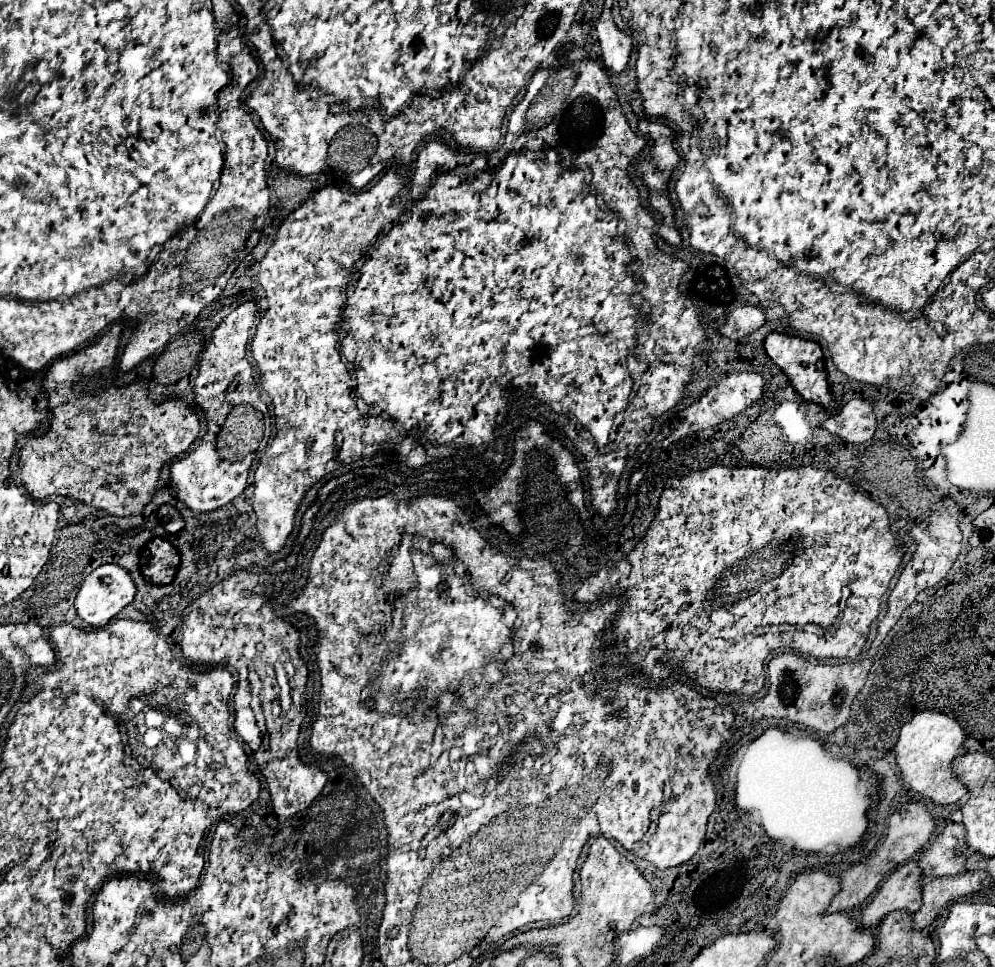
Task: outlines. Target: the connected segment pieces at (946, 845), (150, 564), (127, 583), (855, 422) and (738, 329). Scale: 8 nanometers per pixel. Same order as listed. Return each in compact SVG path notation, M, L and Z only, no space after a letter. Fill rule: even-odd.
M950 823L918 855L918 865L924 875L932 875L932 877L956 875L966 871L964 863L970 855L972 851L966 845L964 825Z
M156 537L142 551L142 575L154 585L168 585L176 577L176 565L180 565L180 553L170 547L170 541Z
M102 565L98 569L94 569L82 583L78 597L76 597L76 609L78 615L90 623L92 627L104 627L110 619L114 619L126 605L130 605L134 601L136 595L136 585L130 577L130 573L126 569L122 569L120 565Z
M852 399L842 405L840 413L828 417L822 427L848 443L866 443L876 431L876 415L868 401Z
M728 307L726 323L718 329L728 339L742 339L752 335L766 323L766 311L760 307Z

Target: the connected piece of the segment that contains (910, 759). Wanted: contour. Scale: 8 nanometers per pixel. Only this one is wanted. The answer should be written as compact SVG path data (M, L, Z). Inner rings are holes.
M938 711L918 713L918 721L908 721L902 727L900 739L896 743L896 763L900 767L904 783L934 805L950 805L960 801L968 793L968 789L952 773L952 761L962 753L964 741L966 731L954 717Z

